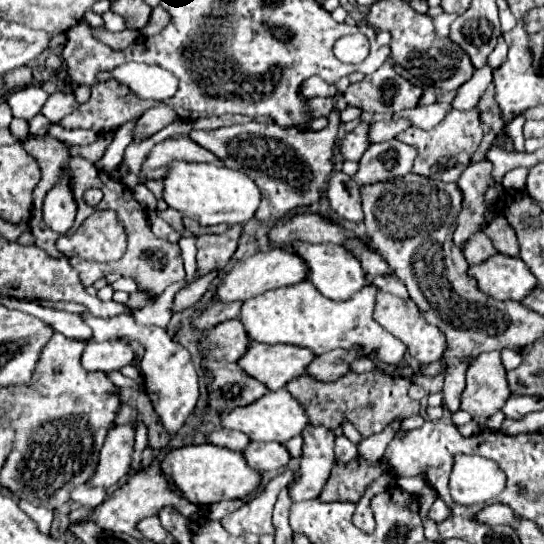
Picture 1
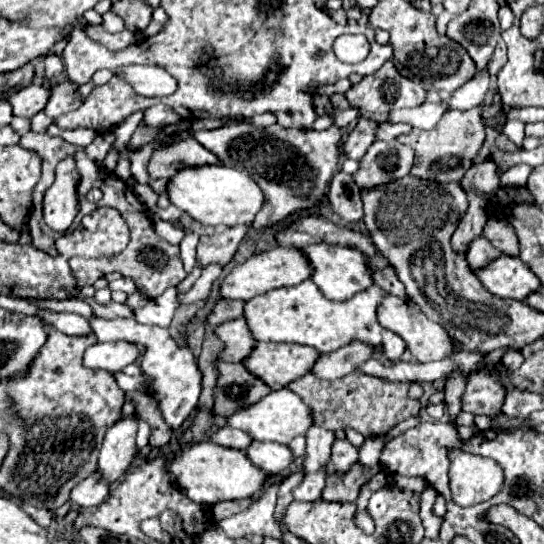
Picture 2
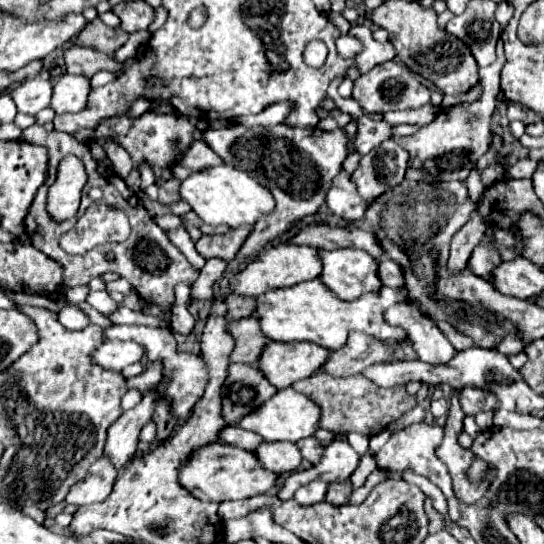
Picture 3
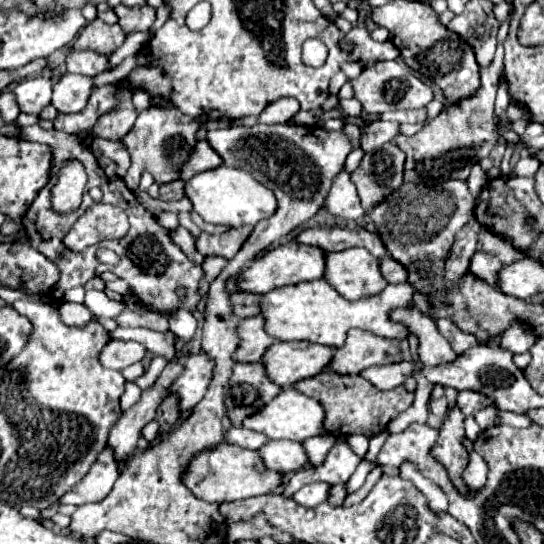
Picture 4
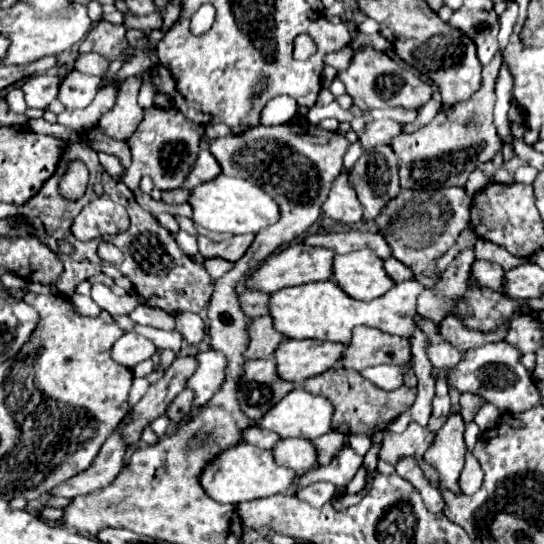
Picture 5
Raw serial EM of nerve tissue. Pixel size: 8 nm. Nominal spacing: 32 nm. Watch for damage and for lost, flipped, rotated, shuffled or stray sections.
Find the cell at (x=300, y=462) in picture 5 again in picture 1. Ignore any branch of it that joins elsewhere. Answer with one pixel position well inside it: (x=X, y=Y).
(x=265, y=457)

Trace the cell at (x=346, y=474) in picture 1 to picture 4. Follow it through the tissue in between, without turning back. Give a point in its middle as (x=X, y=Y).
(x=338, y=494)

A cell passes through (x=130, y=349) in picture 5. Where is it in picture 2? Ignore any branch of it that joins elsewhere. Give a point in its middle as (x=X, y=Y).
(x=105, y=356)

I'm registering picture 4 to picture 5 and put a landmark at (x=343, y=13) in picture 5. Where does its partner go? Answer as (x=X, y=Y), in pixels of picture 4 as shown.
(x=355, y=20)

